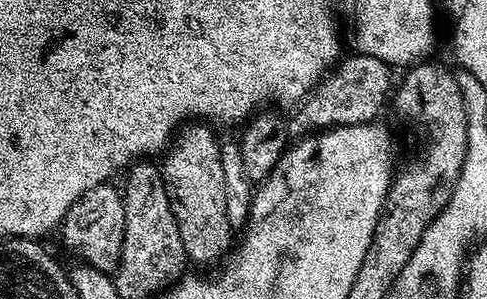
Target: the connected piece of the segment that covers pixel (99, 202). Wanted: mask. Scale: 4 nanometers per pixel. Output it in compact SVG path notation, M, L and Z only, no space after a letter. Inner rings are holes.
M104 184L86 190L73 204L73 208L69 208L61 223L63 242L79 257L76 259L82 265L92 266L106 274L111 274L118 268L125 220L123 195L113 187L114 185Z

